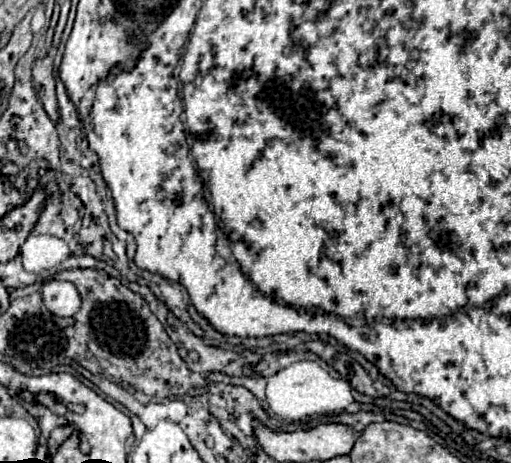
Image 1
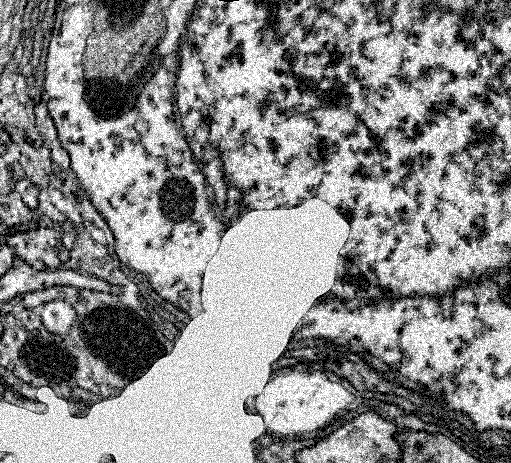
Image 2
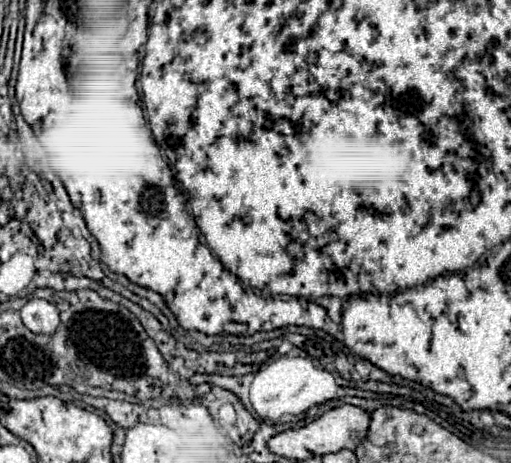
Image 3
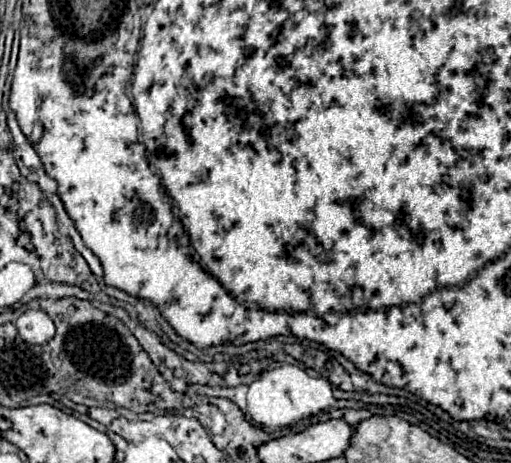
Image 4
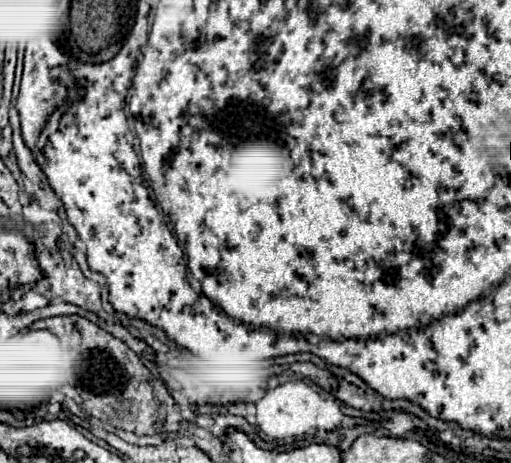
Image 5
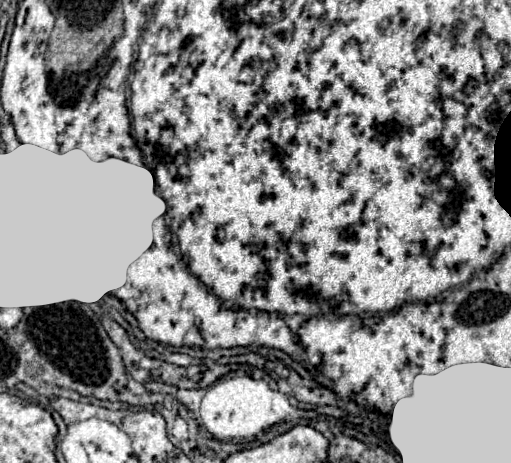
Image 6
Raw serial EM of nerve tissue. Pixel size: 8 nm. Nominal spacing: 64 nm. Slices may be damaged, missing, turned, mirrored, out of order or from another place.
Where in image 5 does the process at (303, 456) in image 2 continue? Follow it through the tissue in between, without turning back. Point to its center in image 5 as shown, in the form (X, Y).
(315, 462)

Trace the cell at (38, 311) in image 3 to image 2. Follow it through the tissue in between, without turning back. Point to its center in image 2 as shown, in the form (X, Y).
(58, 317)

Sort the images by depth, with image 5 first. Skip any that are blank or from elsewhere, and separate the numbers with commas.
5, 1, 4, 3, 6, 2

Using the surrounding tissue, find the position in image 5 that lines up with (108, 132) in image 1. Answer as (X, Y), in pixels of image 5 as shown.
(68, 179)

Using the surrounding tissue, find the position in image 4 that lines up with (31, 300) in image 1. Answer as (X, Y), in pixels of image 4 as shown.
(6, 330)

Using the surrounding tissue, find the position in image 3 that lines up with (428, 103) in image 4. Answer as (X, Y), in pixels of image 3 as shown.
(434, 90)

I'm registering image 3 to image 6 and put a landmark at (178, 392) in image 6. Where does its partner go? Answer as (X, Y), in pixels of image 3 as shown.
(221, 383)

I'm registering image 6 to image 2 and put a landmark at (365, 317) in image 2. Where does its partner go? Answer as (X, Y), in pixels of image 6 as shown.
(310, 330)

